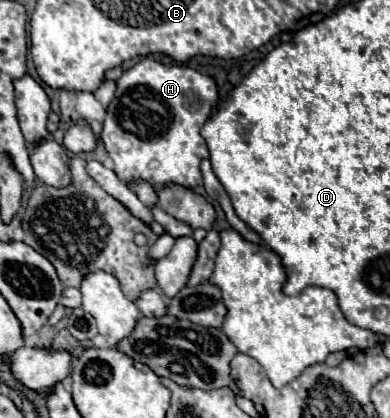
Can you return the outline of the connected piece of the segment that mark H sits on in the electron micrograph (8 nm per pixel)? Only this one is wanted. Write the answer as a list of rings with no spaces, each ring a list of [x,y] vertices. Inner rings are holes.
[[[142,59],[134,67],[122,73],[122,77],[116,81],[116,95],[108,107],[104,129],[102,129],[102,141],[106,145],[106,151],[110,159],[114,161],[114,173],[134,185],[136,179],[146,179],[154,189],[166,185],[166,183],[178,183],[184,187],[200,187],[202,175],[200,175],[200,161],[208,157],[206,141],[200,135],[202,125],[206,123],[214,101],[218,99],[218,89],[212,77],[202,75],[186,65],[162,65],[154,59]]]

